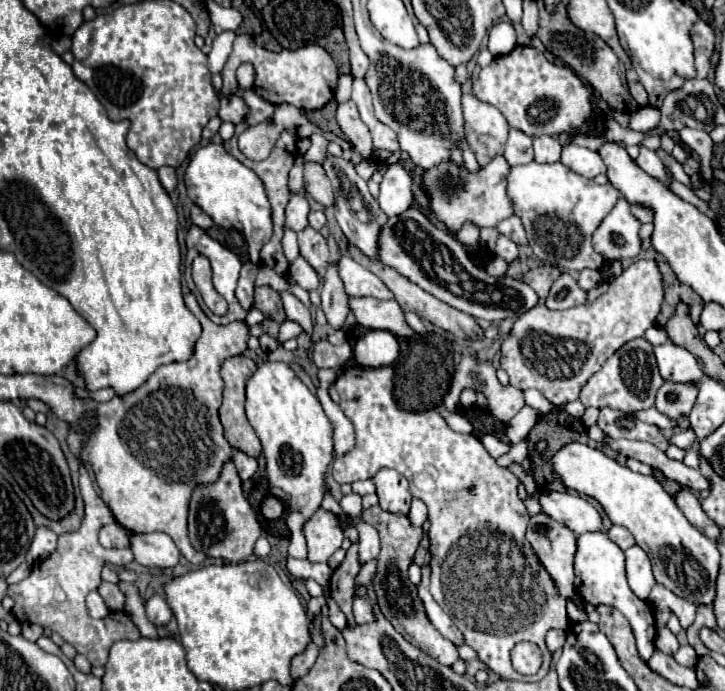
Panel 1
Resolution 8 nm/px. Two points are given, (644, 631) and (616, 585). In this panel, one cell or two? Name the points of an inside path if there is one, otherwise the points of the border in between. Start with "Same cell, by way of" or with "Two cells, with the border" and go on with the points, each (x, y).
Same cell, by way of (629, 607)

